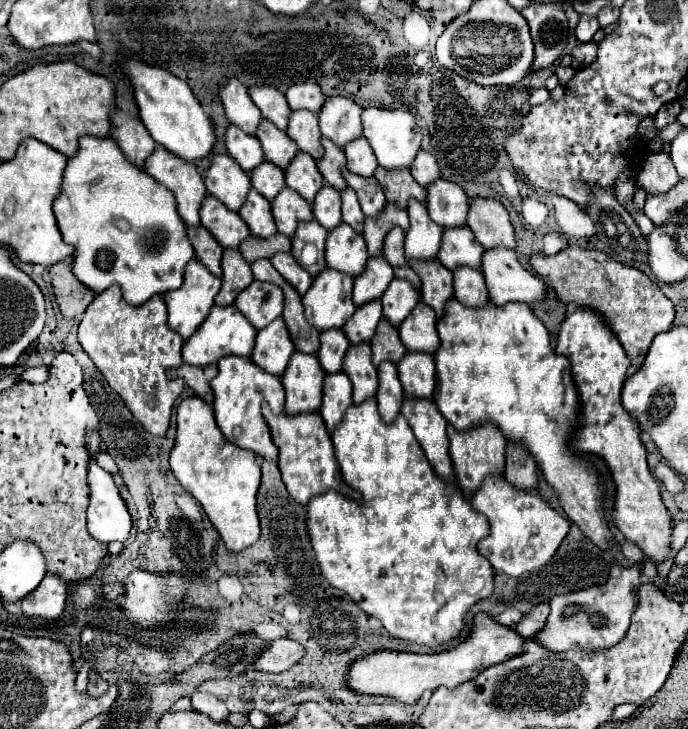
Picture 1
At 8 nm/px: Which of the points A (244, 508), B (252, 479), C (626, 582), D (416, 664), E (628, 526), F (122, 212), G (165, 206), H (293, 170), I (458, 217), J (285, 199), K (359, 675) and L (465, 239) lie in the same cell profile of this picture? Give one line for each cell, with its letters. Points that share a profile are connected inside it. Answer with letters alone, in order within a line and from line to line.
A B
C
D K
E
F G
H
I
J
L

